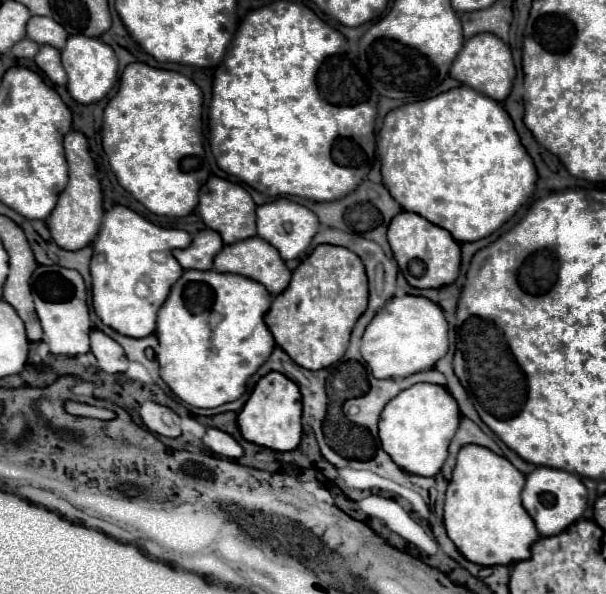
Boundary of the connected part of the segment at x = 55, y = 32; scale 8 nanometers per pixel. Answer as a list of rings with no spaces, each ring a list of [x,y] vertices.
[[[31,16],[27,22],[27,38],[35,40],[37,44],[51,44],[53,48],[61,50],[67,40],[67,32],[49,16]]]

